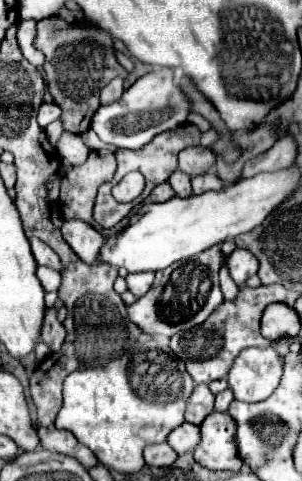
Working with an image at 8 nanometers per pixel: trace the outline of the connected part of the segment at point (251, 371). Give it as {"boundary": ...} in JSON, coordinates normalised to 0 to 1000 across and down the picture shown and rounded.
{"boundary":[[[904,721],[805,726],[752,780],[758,805],[791,834],[871,834],[930,788],[930,742]]]}

